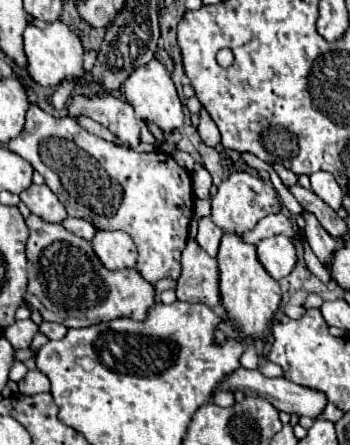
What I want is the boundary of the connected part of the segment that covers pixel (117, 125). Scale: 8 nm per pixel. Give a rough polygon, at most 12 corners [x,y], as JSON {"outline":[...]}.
{"outline":[[75,96],[69,116],[85,114],[121,144],[139,144],[131,104],[119,96]]}

